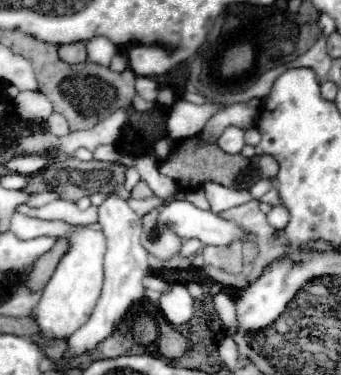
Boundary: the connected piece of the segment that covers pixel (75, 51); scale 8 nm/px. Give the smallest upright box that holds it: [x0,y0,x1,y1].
[59,43,87,63]

